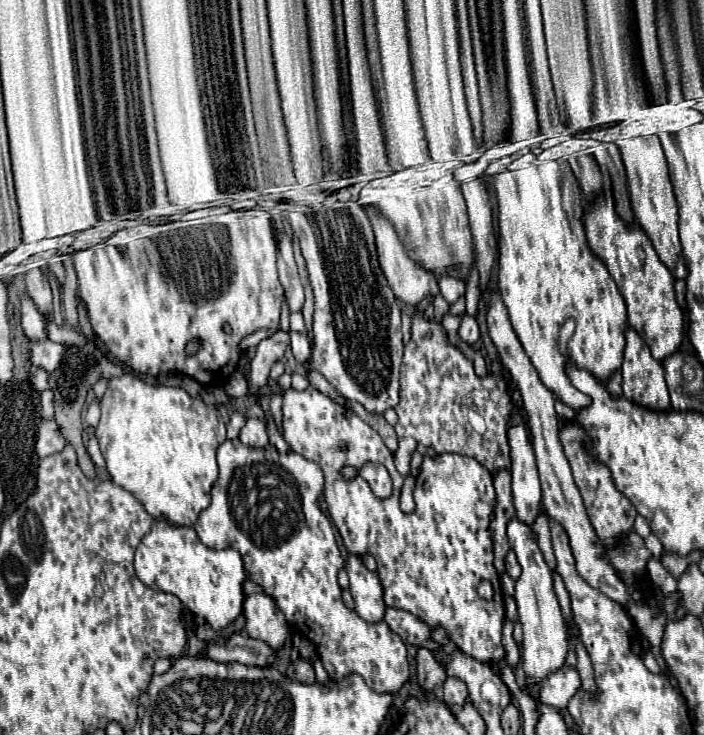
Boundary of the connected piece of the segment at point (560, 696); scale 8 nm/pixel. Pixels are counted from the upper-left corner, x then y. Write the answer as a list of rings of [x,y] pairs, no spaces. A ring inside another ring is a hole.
[[[562,666],[558,672],[548,676],[540,686],[540,700],[562,710],[568,706],[570,698],[580,690],[580,674],[572,666]]]

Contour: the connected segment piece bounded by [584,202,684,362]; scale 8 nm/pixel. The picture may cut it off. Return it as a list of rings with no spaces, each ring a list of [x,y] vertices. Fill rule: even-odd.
[[[612,204],[596,206],[590,214],[584,214],[584,224],[588,230],[590,250],[606,264],[608,272],[616,280],[624,302],[628,306],[628,324],[646,340],[652,356],[662,362],[666,356],[674,354],[684,338],[684,314],[674,296],[674,278],[668,268],[658,260],[650,238],[638,224],[620,224]]]

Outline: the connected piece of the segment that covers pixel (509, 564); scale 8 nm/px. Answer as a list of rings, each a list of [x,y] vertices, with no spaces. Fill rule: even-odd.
[[[510,550],[508,552],[508,556],[506,556],[506,572],[514,578],[514,580],[518,580],[518,576],[522,574],[522,568],[520,568],[520,564],[518,564],[518,560],[516,560],[516,554]]]

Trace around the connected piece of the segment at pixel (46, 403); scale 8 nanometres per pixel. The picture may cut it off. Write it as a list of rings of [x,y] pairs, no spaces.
[[[45,390],[40,394],[40,412],[44,419],[54,417],[54,395],[51,390]]]

